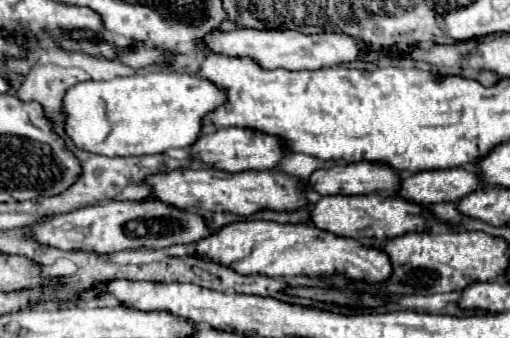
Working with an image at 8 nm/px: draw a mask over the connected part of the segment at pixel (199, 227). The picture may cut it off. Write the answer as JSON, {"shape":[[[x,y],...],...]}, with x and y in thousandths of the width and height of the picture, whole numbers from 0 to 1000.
{"shape":[[[218,592],[210,604],[167,609],[135,633],[104,639],[69,663],[69,698],[80,722],[120,740],[182,740],[194,751],[300,734],[320,740],[339,722],[382,722],[406,704],[418,680],[402,663],[402,645],[382,627],[363,627],[331,609],[316,592]]]}

